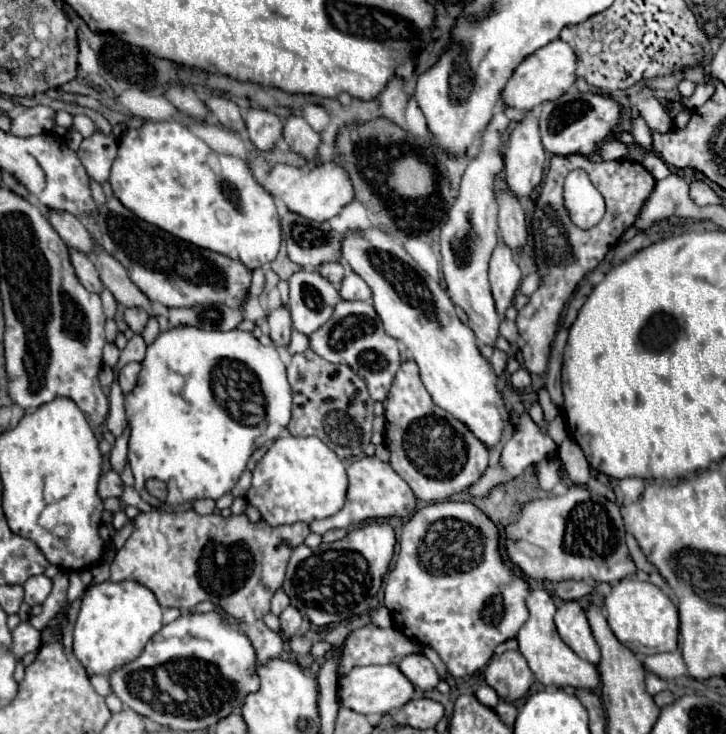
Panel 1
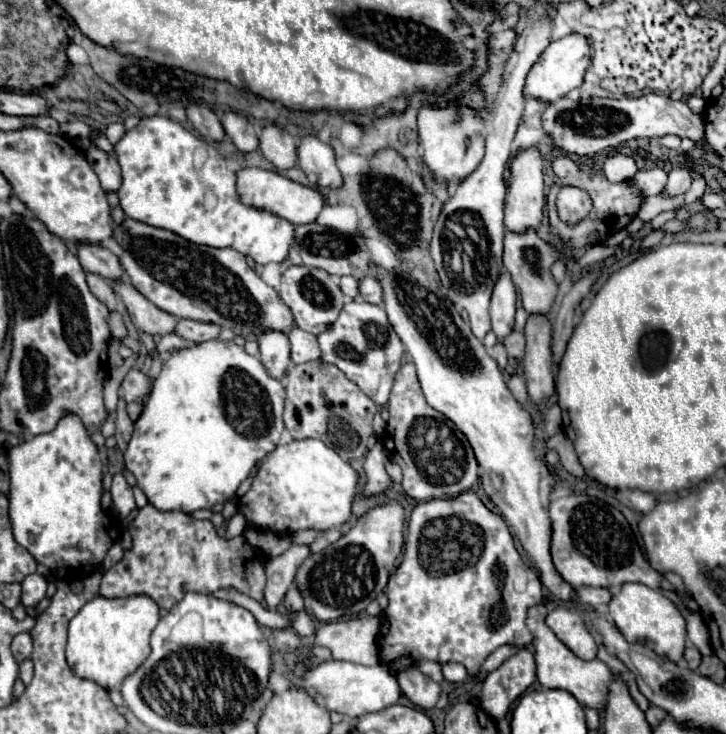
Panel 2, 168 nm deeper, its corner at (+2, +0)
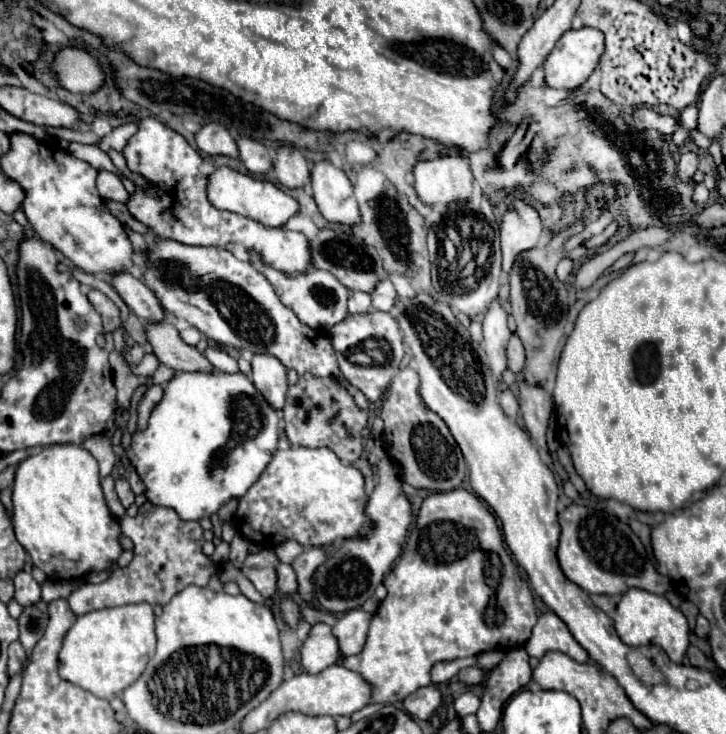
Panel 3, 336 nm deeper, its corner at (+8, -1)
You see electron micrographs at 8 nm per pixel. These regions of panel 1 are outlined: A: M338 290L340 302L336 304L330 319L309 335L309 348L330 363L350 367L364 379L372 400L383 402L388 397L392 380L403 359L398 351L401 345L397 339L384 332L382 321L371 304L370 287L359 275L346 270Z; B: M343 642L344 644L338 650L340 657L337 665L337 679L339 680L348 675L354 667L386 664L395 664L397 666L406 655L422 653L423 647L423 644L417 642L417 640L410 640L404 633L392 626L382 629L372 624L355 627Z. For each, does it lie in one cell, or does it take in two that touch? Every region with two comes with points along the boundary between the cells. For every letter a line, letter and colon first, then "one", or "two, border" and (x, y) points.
A: two, border (341, 300), (358, 299), (370, 302)
B: one

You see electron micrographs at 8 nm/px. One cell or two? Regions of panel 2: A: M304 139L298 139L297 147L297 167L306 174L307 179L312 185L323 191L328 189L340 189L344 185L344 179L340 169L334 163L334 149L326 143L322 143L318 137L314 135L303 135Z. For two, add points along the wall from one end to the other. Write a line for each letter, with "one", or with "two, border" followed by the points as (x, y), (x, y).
A: one

